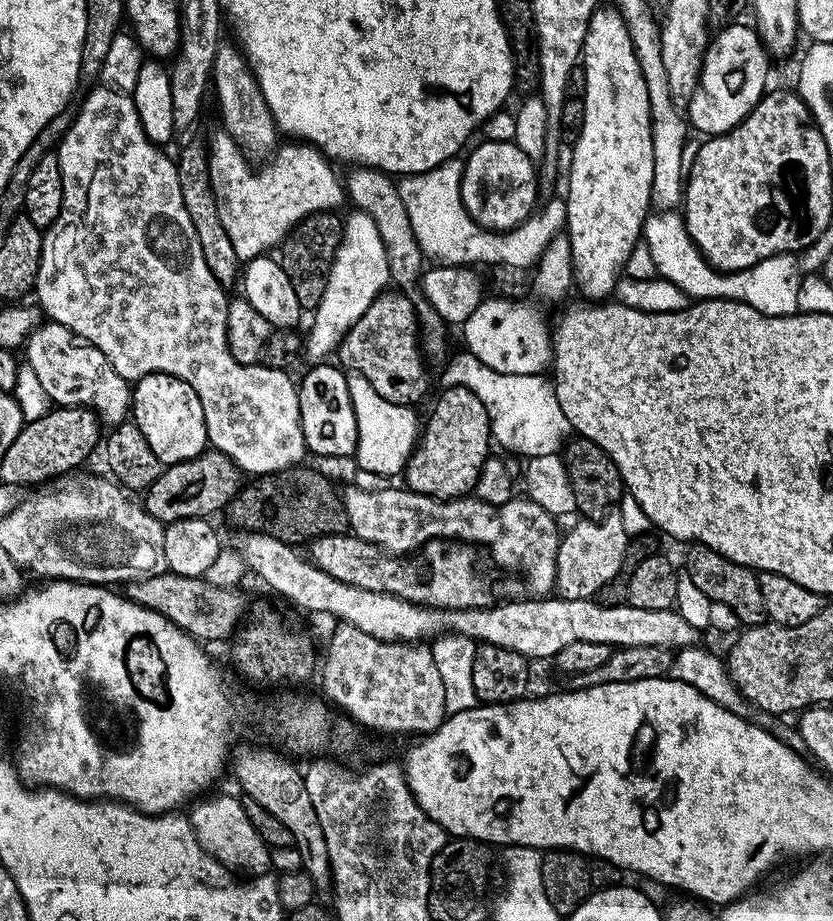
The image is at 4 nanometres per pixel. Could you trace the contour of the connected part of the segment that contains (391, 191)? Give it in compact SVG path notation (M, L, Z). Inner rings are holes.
M353 167L346 176L346 196L353 209L360 209L369 214L377 223L382 242L389 256L389 274L397 284L421 283L426 271L426 257L406 214L406 206L402 206L402 198L396 189L397 181L387 172L376 168Z

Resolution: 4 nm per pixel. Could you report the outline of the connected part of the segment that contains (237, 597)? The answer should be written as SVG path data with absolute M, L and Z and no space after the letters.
M166 571L146 580L132 580L123 585L122 592L135 604L162 614L182 631L201 642L227 641L241 627L246 616L244 596L240 590L214 586L203 576L183 576L177 572Z

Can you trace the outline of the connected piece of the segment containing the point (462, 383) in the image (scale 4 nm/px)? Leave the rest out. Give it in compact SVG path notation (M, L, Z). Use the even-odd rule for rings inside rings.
M462 350L460 352L460 354L456 356L454 354L449 359L450 364L440 376L441 385L443 387L466 388L482 402L482 406L486 409L488 421L491 424L492 440L495 443L498 442L502 447L512 450L527 459L557 454L565 447L573 431L569 419L566 418L562 406L559 405L555 381L551 377L543 373L534 375L498 373L496 370L482 364L469 351Z

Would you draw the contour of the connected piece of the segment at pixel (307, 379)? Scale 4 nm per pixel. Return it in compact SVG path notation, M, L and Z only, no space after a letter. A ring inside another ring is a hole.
M317 363L305 374L304 381L299 381L300 425L311 455L351 457L356 451L358 426L354 418L354 406L350 402L348 377L335 363L330 363Z

